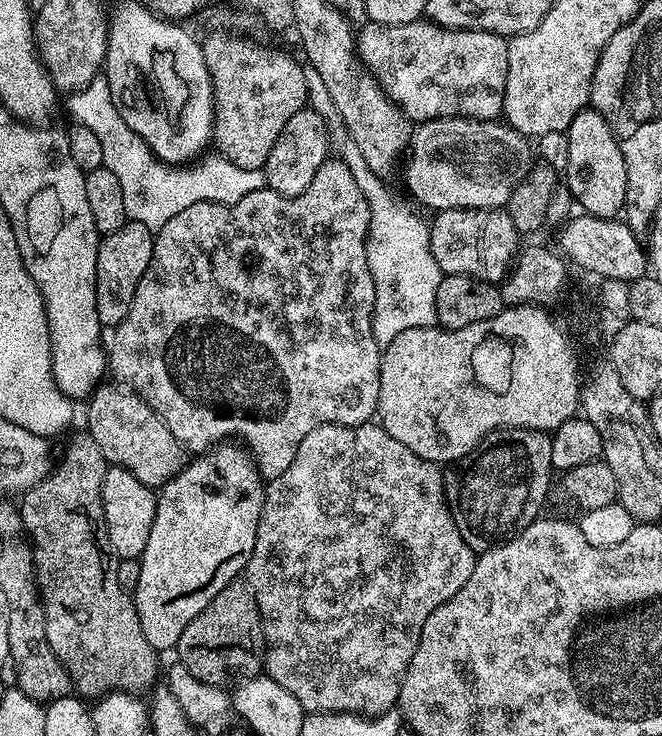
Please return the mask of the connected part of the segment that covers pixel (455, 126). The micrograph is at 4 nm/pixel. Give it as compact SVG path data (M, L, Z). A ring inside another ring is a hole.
M450 116L417 123L406 152L407 195L417 205L425 204L431 210L504 208L534 163L534 152L528 144L529 137L496 120Z

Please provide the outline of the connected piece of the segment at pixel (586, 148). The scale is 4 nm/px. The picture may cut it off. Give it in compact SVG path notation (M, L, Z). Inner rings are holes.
M595 110L580 112L567 130L568 142L567 163L563 175L568 176L567 191L571 192L573 201L580 204L585 213L590 216L597 216L603 220L611 220L619 217L624 210L626 202L626 162L622 162L622 150L618 146L615 134L610 126L602 118L602 114Z

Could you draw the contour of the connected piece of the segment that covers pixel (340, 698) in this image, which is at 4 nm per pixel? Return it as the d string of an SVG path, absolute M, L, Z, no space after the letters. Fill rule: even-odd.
M369 422L347 426L342 424L323 424L318 426L318 430L310 430L310 434L306 434L306 438L302 438L302 446L298 446L298 454L294 456L294 462L290 462L289 468L282 470L282 474L278 474L278 478L267 481L264 494L264 510L260 515L258 534L254 538L254 554L250 554L250 562L246 569L246 579L254 598L258 602L258 610L264 627L264 643L266 645L264 666L266 674L274 682L278 682L278 686L284 687L285 690L290 690L290 694L294 694L294 698L298 698L298 702L304 708L305 713L350 712L371 718L381 716L383 712L393 711L394 705L400 699L402 682L406 678L406 670L410 666L410 658L414 658L414 650L418 650L418 642L422 638L422 628L426 626L426 620L430 618L430 614L434 614L434 610L438 610L447 600L454 598L454 594L458 594L458 590L462 590L462 586L466 586L466 578L470 578L470 574L476 565L477 553L472 552L470 546L466 546L466 542L462 542L462 534L458 534L458 526L456 525L453 509L450 504L448 509L448 504L444 501L444 476L440 472L443 471L432 461L426 458L418 458L418 454L414 454L414 450L406 450L406 446L402 446L402 442L390 438L388 431L381 428L379 423Z

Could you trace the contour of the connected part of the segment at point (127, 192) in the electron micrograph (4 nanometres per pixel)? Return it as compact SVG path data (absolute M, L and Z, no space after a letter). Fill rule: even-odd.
M103 74L95 76L85 88L71 93L66 100L66 112L75 123L88 127L102 146L104 167L115 174L122 185L122 199L126 202L126 214L129 220L142 222L142 226L158 230L170 222L176 214L182 214L186 206L194 206L198 202L214 202L215 204L233 204L246 194L254 194L254 190L266 187L264 173L261 170L242 170L242 166L234 166L234 162L223 158L208 160L201 168L179 168L167 166L156 159L126 122L122 122L122 114L118 114L118 106L114 106L114 98L110 94L108 79Z

